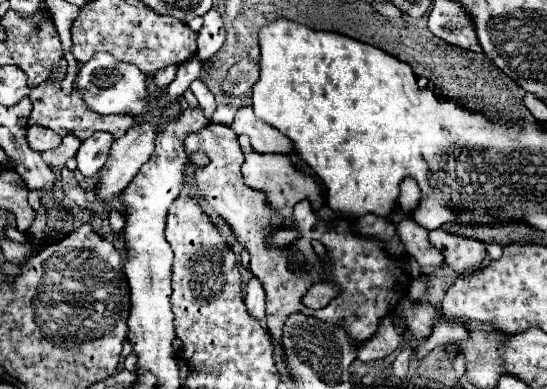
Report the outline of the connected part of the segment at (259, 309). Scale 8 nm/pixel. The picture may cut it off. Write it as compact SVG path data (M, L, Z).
M251 278L245 286L245 304L251 316L257 320L265 320L265 290L257 278Z

